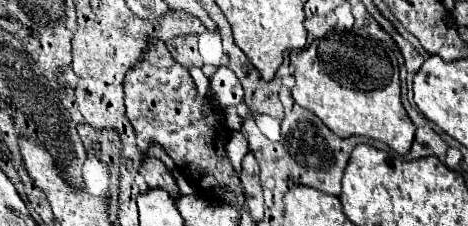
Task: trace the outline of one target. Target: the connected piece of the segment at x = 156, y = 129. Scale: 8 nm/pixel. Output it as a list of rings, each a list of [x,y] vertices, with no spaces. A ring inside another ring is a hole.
[[[148,40],[148,52],[142,58],[142,62],[134,64],[126,72],[126,76],[124,76],[124,104],[126,104],[126,116],[128,116],[128,120],[136,132],[136,140],[138,140],[140,150],[142,150],[142,134],[148,134],[154,144],[164,146],[168,156],[182,170],[182,174],[196,188],[198,194],[202,194],[210,202],[224,204],[224,200],[220,196],[216,196],[216,192],[218,190],[230,190],[236,196],[236,208],[240,208],[244,204],[242,184],[240,184],[238,174],[232,168],[228,154],[226,154],[226,142],[228,142],[230,130],[226,126],[224,108],[218,102],[214,102],[212,98],[204,100],[198,96],[190,72],[182,64],[176,64],[176,60],[172,60],[172,56],[170,56],[170,52],[162,40]]]

